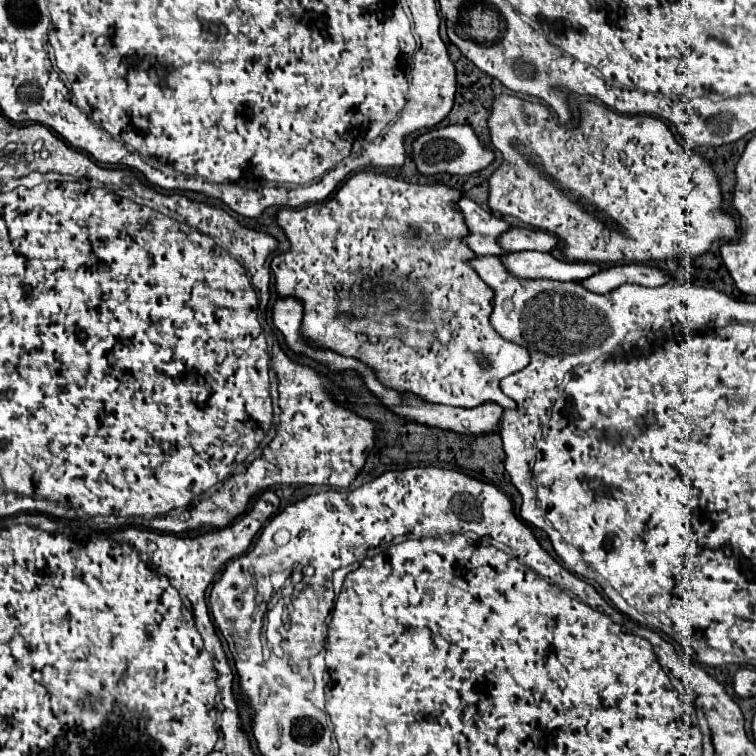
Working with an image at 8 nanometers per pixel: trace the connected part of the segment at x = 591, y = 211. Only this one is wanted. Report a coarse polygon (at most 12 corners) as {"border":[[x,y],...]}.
{"border":[[500,95],[488,205],[572,261],[736,237],[710,163],[594,100]]}

